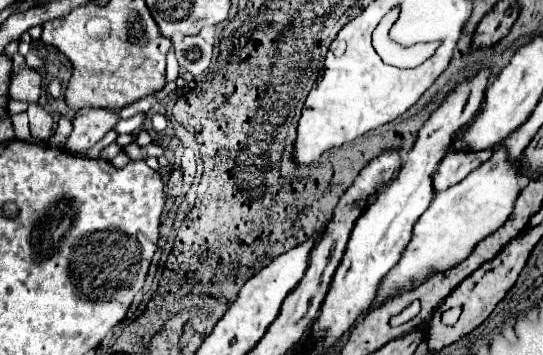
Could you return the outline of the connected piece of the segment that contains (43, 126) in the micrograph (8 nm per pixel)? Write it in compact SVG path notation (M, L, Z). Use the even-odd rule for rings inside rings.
M28 103L28 117L30 117L30 135L36 141L48 141L52 137L54 119L52 115L40 107L38 103Z

